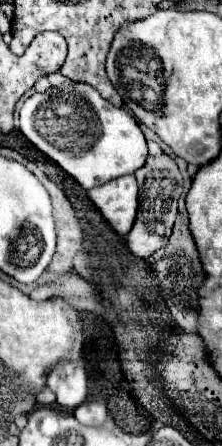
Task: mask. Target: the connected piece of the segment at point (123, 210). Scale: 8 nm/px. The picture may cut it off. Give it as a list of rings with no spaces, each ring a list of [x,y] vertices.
[[[133,175],[117,177],[89,189],[89,199],[99,207],[103,217],[119,235],[127,235],[131,231],[139,207],[137,181]]]

